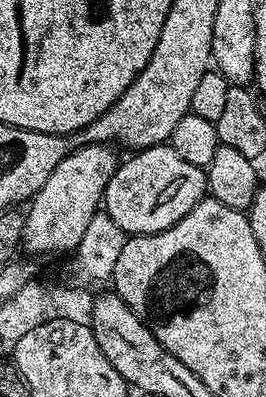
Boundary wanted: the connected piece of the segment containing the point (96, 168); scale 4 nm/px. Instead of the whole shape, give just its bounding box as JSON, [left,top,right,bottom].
[23,144,118,254]

